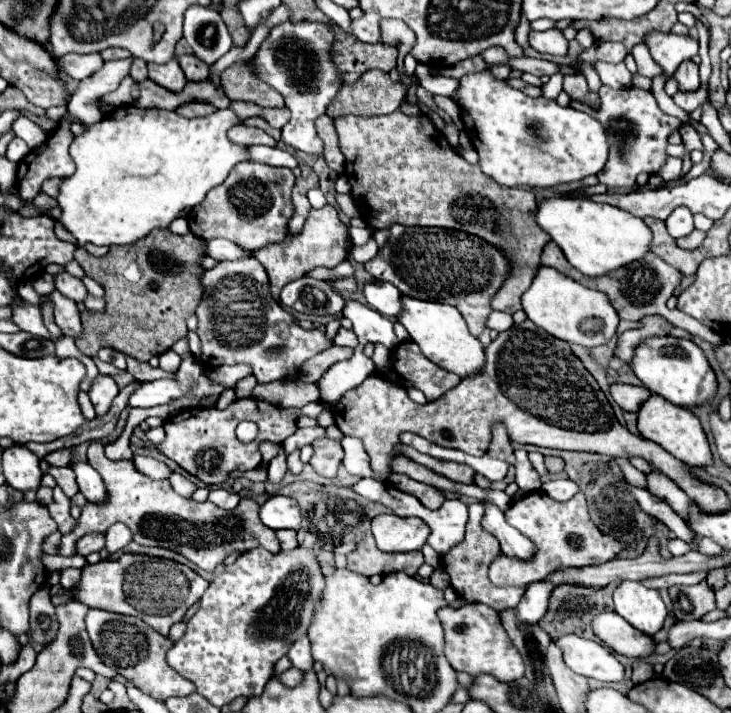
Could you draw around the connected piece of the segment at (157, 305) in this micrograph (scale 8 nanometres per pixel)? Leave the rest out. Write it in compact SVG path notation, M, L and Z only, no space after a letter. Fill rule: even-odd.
M168 228L152 230L144 242L138 240L128 246L110 246L110 252L104 258L90 256L78 246L74 250L74 260L84 268L86 276L94 278L106 292L106 308L102 312L80 312L84 334L76 338L78 350L86 356L96 356L100 348L110 346L138 362L148 362L152 356L166 352L178 338L186 336L186 318L194 314L202 298L202 268L198 264L202 256L204 240L194 234L176 236ZM132 264L140 270L138 278L128 270ZM150 282L156 282L158 288L152 290Z

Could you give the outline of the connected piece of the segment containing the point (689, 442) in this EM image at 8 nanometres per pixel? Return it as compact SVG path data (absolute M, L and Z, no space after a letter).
M652 394L638 410L638 432L642 438L652 440L660 444L666 452L670 452L674 458L688 466L706 466L712 464L710 446L706 440L706 434L700 426L700 420L686 408L674 406L672 402L666 402L666 398Z

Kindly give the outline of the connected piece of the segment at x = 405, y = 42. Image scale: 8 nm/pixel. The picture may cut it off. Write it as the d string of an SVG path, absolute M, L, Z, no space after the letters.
M382 20L380 22L381 41L384 44L394 44L398 42L397 70L402 77L404 59L410 53L410 48L414 46L414 32L402 22L402 20Z

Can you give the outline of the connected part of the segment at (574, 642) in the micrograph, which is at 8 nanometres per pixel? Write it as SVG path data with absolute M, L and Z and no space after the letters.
M572 634L558 638L556 644L564 652L566 666L576 674L600 682L626 682L628 688L634 686L630 680L624 678L624 666L606 646Z

